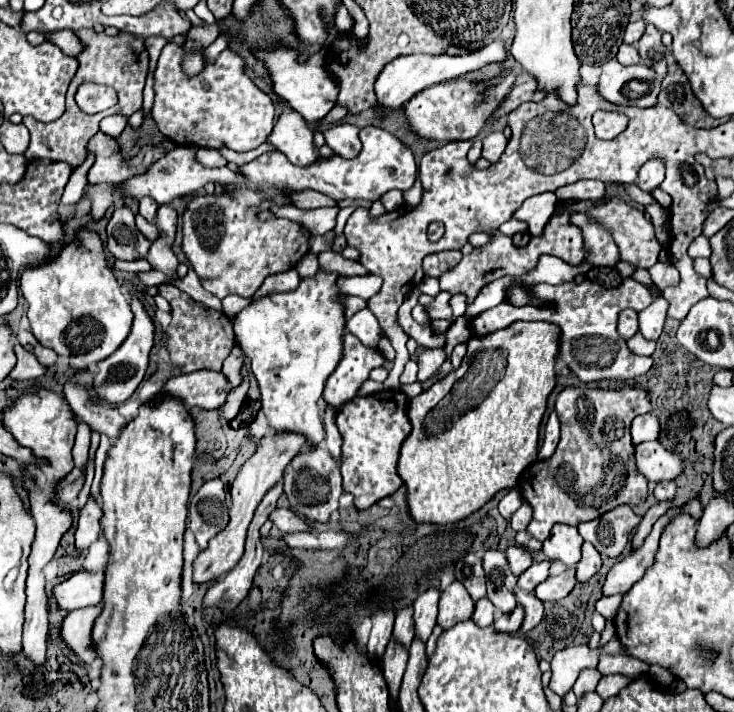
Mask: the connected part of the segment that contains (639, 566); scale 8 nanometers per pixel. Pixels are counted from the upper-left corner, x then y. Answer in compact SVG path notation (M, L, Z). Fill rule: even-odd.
M699 498L689 500L683 508L669 508L669 512L665 516L661 516L655 524L651 534L645 538L645 542L633 550L627 558L623 558L621 562L617 562L605 576L605 582L601 586L601 594L603 596L613 596L613 594L625 594L643 574L645 570L653 564L653 556L659 548L659 536L663 532L663 528L671 522L671 518L675 514L679 514L681 510L689 510L689 514L693 514L695 518L699 518L703 514L703 506L699 502Z

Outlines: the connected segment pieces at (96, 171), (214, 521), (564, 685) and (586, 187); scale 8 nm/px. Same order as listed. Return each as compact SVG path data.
M97 132L95 138L91 138L91 142L89 142L89 152L97 154L95 164L87 174L89 184L123 182L123 180L131 178L133 174L145 172L155 160L159 160L163 154L167 154L173 148L175 148L175 144L171 140L163 140L159 146L143 146L135 158L123 160L115 138L111 138L103 132Z
M221 480L205 482L189 504L189 528L201 550L205 550L207 542L227 526L227 520L225 484Z
M613 637L603 648L592 650L587 645L578 645L557 652L555 658L551 660L553 676L549 688L555 694L565 696L573 688L581 670L597 668L601 654L626 654L626 652L617 637Z
M579 180L575 184L567 184L563 188L555 190L555 196L559 202L563 200L601 200L605 196L605 184L599 180Z

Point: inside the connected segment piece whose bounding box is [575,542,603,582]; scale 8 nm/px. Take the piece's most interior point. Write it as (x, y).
(591, 562)

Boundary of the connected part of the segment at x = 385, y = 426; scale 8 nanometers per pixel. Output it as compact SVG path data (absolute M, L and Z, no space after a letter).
M381 390L369 396L355 396L337 412L337 426L343 438L341 474L345 492L353 494L359 510L373 506L385 496L395 494L403 482L397 476L397 460L403 440L409 436L411 422L407 416L409 398L401 390Z

